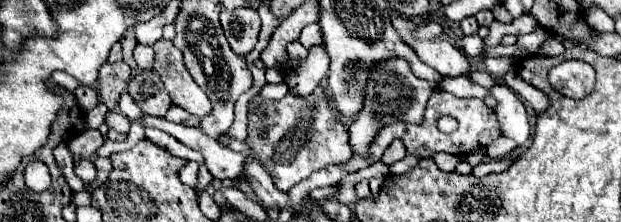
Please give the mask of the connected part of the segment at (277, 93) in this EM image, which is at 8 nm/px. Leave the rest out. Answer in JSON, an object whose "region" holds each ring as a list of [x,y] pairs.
{"region":[[[279,83],[279,85],[265,85],[263,91],[261,91],[261,95],[263,95],[265,99],[283,99],[287,93],[289,93],[289,87],[287,87],[285,83]]]}

